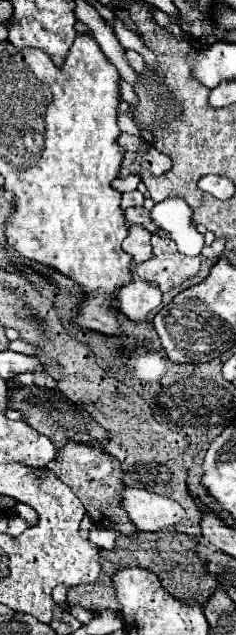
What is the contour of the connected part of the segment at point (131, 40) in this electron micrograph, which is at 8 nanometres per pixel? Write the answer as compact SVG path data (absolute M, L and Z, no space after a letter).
M120 19L112 21L112 27L114 27L114 33L118 33L116 37L118 37L118 41L120 41L120 45L122 45L122 47L138 51L138 53L144 57L144 61L146 61L148 65L158 65L156 55L154 55L154 53L152 53L144 43L142 43L142 39L140 39L136 33L128 31Z

